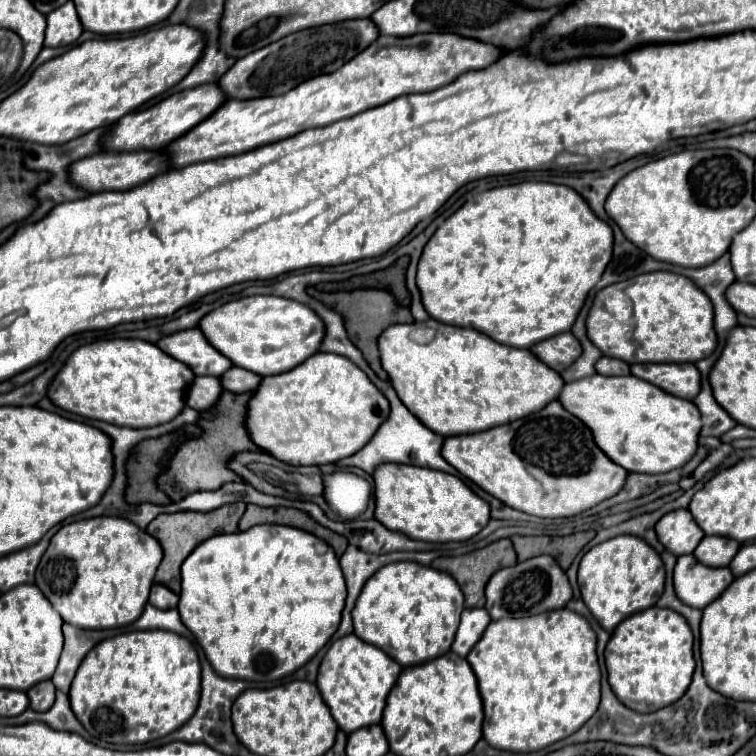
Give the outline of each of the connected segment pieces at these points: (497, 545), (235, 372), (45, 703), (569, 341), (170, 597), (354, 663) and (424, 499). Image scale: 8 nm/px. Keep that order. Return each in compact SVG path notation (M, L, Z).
M499 539L499 541L495 541L495 543L491 543L483 549L477 549L473 553L467 553L467 555L461 555L461 557L439 557L431 563L431 567L449 573L459 583L459 587L465 595L465 607L483 607L485 605L483 589L485 589L489 577L495 571L509 567L509 565L515 565L515 563L517 563L517 555L515 555L515 549L511 545L511 539Z
M233 367L221 379L223 379L223 389L233 393L247 393L247 391L255 391L263 377L253 371L245 371L241 367Z
M41 681L27 691L33 711L47 711L55 701L55 687L51 681Z
M571 331L555 335L551 339L545 339L545 341L537 343L537 345L533 345L531 351L545 365L549 365L551 369L555 369L559 373L565 371L567 367L571 367L579 359L579 355L583 353L581 343L577 341L577 337Z
M155 583L151 587L151 595L149 595L149 603L157 609L173 609L179 603L179 595L173 593L169 587Z
M345 635L331 643L317 675L317 687L323 701L331 709L331 715L341 731L353 733L355 729L369 727L381 721L387 693L395 685L401 673L401 665L385 655L381 649L361 641L357 635Z
M383 463L373 473L375 479L375 519L407 537L447 543L467 541L477 535L491 519L491 507L475 495L459 477L445 475L427 467Z

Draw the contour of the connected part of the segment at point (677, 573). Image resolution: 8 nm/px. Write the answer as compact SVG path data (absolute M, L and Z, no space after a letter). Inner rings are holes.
M681 555L673 571L677 599L695 609L707 607L729 587L733 579L735 577L729 567L713 569L699 563L693 555Z

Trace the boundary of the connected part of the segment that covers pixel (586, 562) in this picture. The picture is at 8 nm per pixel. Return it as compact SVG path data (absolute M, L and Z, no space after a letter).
M619 535L591 547L579 565L579 589L587 609L605 631L613 631L623 619L653 607L665 587L665 567L661 557L643 539Z

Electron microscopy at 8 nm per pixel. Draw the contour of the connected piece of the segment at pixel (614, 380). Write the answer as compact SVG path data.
M591 375L573 383L567 383L559 395L559 401L567 411L577 415L595 437L595 443L621 467L629 473L669 473L673 469L683 467L699 447L699 433L701 433L701 411L689 399L677 399L667 391L661 391L657 385L637 379L633 375L627 377L605 377L605 375Z

